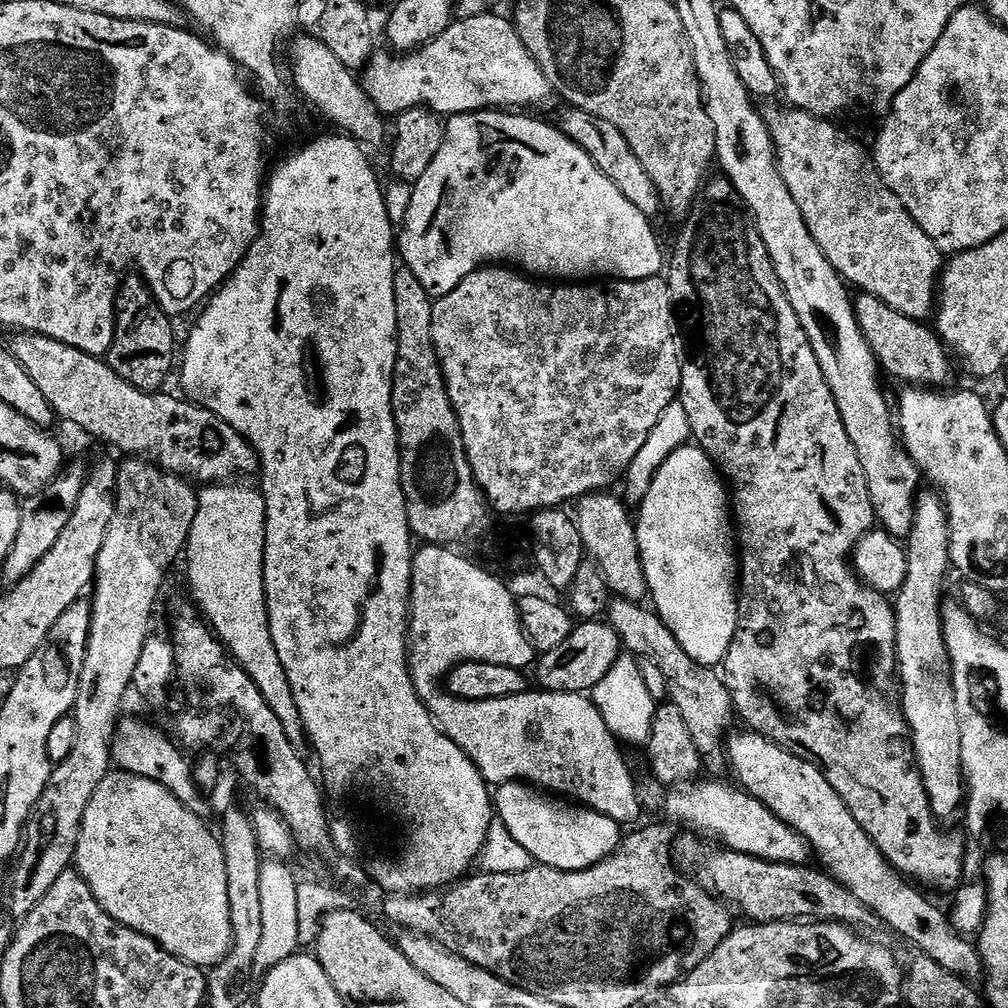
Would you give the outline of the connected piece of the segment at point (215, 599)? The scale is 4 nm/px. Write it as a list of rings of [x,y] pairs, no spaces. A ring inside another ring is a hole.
[[[227,483],[204,486],[198,492],[198,514],[194,514],[194,526],[190,526],[186,560],[188,556],[188,584],[192,587],[191,599],[208,621],[216,637],[224,643],[228,655],[232,656],[250,678],[262,690],[266,706],[274,710],[278,722],[286,729],[286,738],[292,745],[303,749],[306,744],[302,714],[298,702],[294,702],[294,690],[290,690],[290,678],[282,670],[282,658],[274,646],[270,634],[268,607],[264,593],[264,547],[266,546],[266,502],[263,491],[252,488],[228,488]]]

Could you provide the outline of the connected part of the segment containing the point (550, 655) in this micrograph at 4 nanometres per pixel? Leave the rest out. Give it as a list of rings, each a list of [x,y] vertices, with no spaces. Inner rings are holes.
[[[602,620],[583,621],[573,629],[570,638],[566,638],[557,650],[543,653],[537,659],[534,680],[541,691],[583,695],[596,688],[621,654],[622,645],[611,624]]]

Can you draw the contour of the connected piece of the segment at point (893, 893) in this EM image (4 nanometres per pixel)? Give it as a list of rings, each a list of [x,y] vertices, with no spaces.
[[[751,730],[743,731],[733,731],[726,740],[726,764],[730,772],[737,776],[739,780],[737,783],[743,791],[762,801],[780,821],[786,822],[799,833],[808,842],[808,847],[814,856],[821,860],[819,863],[823,871],[834,877],[842,886],[846,886],[846,890],[850,890],[850,894],[854,894],[858,902],[865,904],[879,918],[885,929],[893,928],[902,939],[909,940],[916,947],[917,953],[929,956],[934,962],[938,962],[938,966],[950,970],[950,974],[960,976],[969,982],[979,981],[984,975],[984,963],[980,960],[979,947],[971,939],[957,932],[947,911],[943,912],[938,905],[931,904],[919,892],[920,888],[915,883],[909,882],[888,863],[872,840],[872,836],[866,834],[862,826],[859,826],[858,820],[834,790],[834,786],[827,782],[824,771],[790,754],[785,748],[768,740],[762,734]]]

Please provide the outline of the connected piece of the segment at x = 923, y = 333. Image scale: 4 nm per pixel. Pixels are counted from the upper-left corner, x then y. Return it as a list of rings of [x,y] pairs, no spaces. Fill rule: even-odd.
[[[857,295],[854,305],[856,307],[858,326],[870,346],[870,350],[876,355],[876,361],[880,363],[881,369],[887,375],[889,372],[894,379],[901,380],[901,385],[904,386],[919,386],[929,390],[940,390],[948,386],[943,384],[948,384],[952,380],[952,364],[954,368],[954,360],[948,349],[944,347],[943,340],[927,323],[906,318],[906,314],[898,314],[898,310],[886,306],[886,302],[882,302],[877,296]]]

